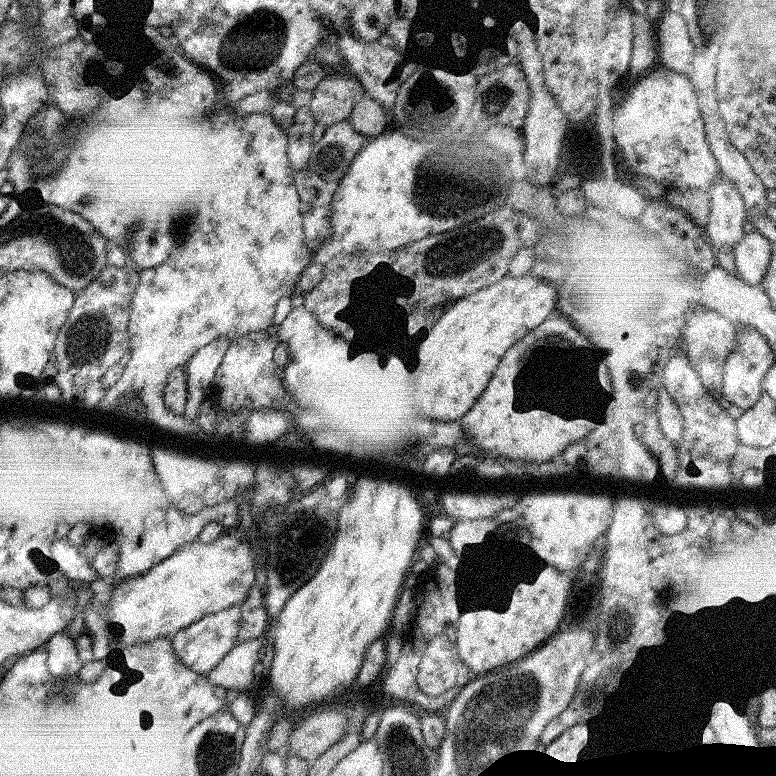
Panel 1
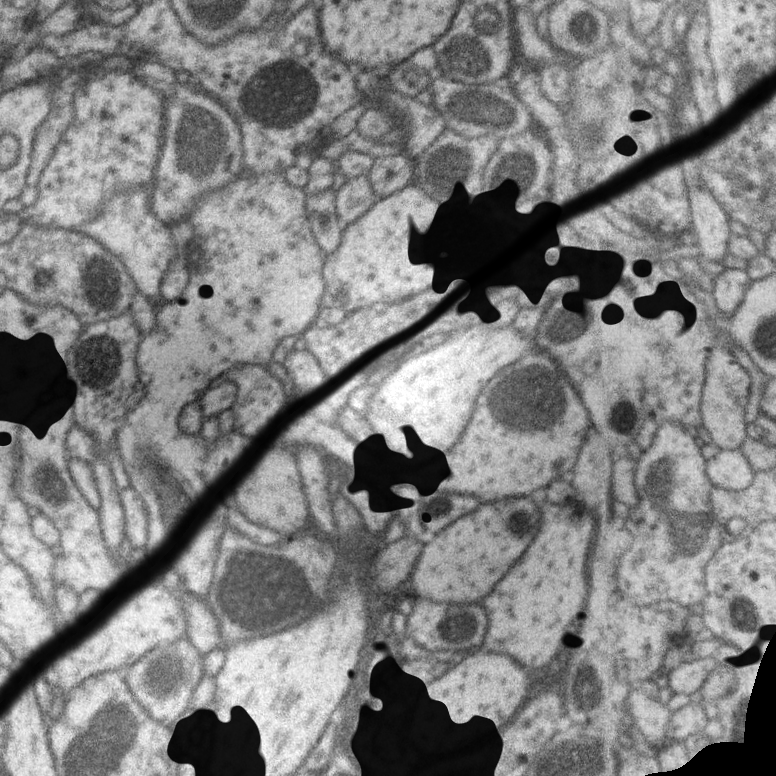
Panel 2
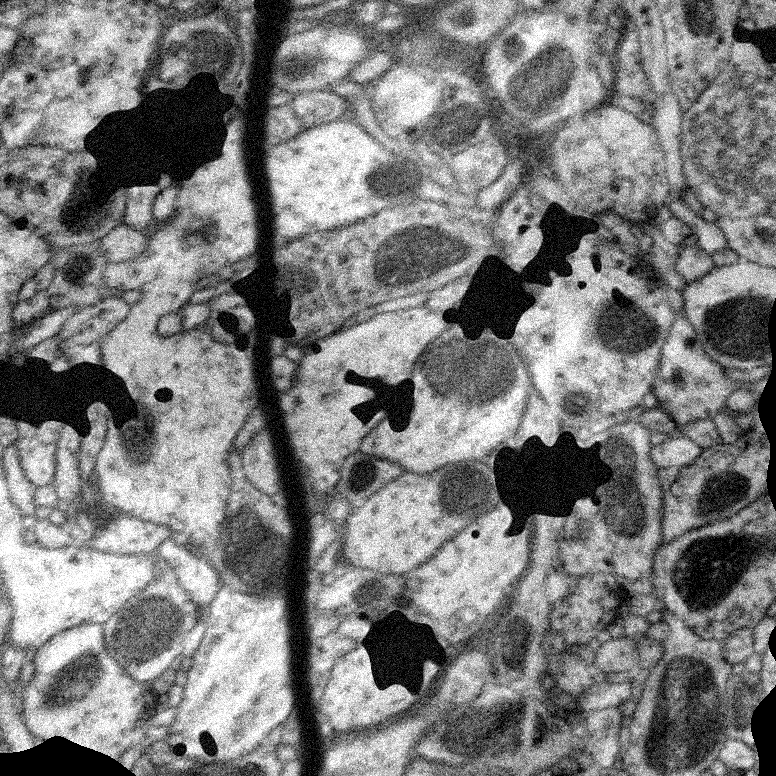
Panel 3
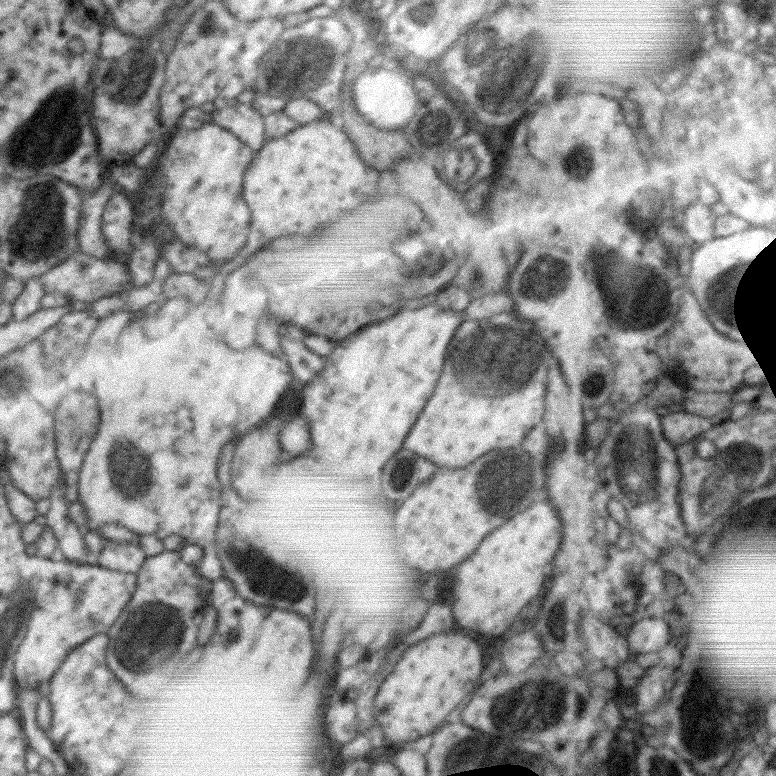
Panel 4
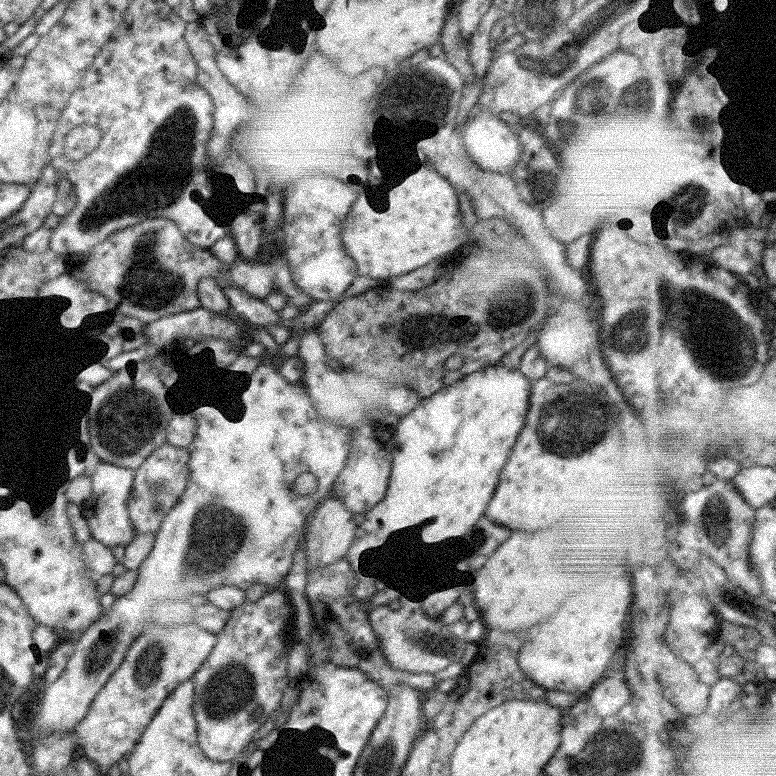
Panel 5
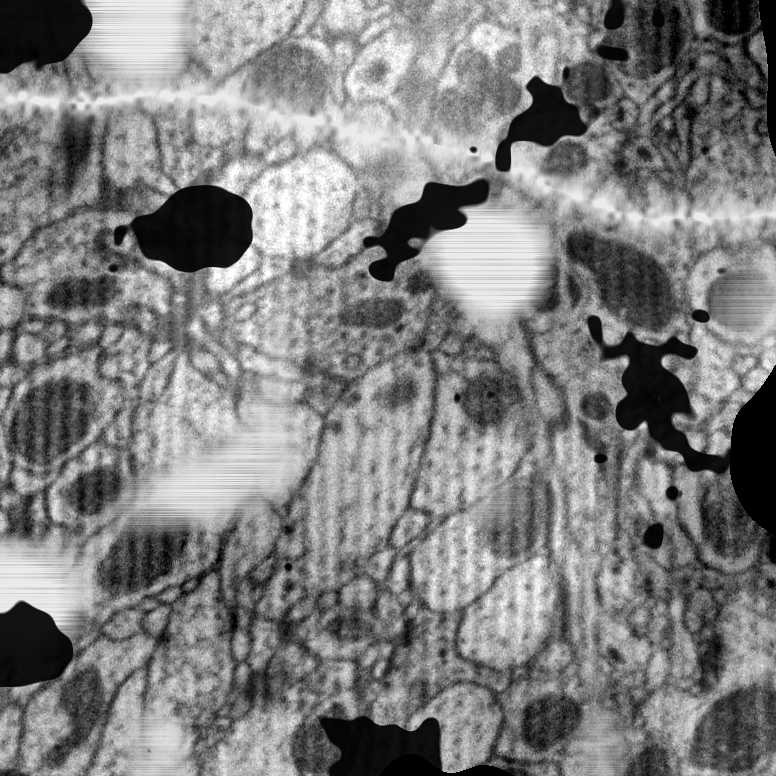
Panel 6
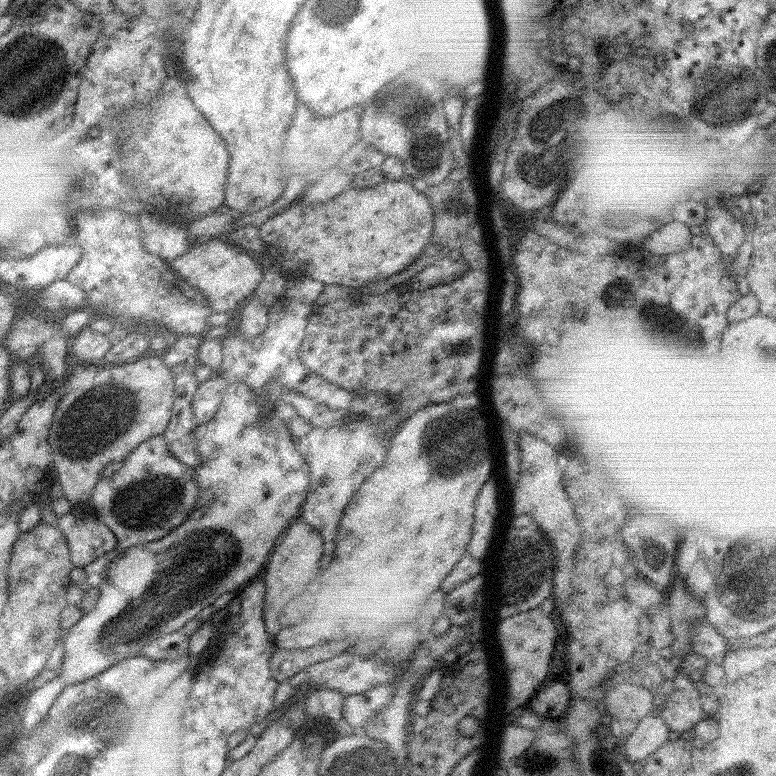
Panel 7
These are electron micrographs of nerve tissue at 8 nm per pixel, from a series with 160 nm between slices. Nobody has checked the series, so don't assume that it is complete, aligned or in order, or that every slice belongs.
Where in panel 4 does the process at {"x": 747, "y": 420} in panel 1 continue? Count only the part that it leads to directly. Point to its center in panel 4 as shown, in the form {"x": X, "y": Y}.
{"x": 681, "y": 428}

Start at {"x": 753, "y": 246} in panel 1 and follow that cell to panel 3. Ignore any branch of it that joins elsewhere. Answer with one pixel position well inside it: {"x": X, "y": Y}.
{"x": 695, "y": 264}

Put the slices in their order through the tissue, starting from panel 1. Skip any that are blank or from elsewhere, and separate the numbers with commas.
1, 2, 3, 4, 5, 6, 7

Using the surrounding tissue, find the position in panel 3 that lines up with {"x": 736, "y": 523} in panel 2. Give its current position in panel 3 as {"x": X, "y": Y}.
{"x": 686, "y": 501}

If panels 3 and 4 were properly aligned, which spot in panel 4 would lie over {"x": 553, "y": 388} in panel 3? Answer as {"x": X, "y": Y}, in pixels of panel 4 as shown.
{"x": 573, "y": 366}

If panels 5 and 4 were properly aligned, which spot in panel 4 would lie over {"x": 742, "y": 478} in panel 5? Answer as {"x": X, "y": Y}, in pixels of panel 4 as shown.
{"x": 662, "y": 425}

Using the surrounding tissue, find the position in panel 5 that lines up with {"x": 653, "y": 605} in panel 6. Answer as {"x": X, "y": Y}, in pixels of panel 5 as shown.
{"x": 715, "y": 650}

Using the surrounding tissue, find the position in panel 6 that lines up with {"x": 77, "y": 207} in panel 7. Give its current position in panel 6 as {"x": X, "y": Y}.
{"x": 13, "y": 203}

